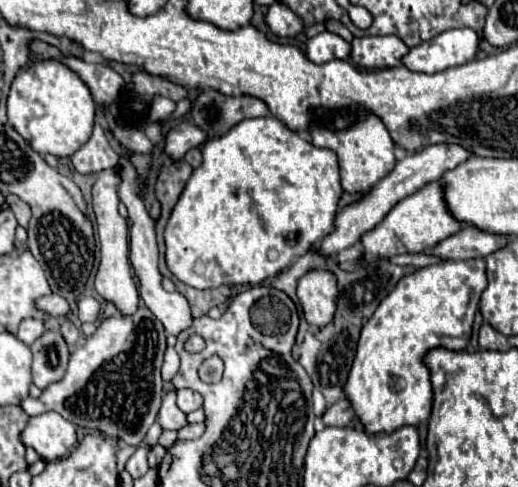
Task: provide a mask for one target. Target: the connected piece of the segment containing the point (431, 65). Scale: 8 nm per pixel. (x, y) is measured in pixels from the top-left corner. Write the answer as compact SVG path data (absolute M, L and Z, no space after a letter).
M449 29L429 41L411 47L401 63L419 73L439 73L471 61L477 53L479 37L473 29Z

